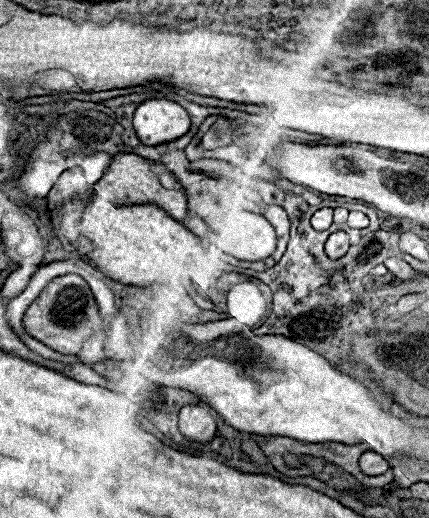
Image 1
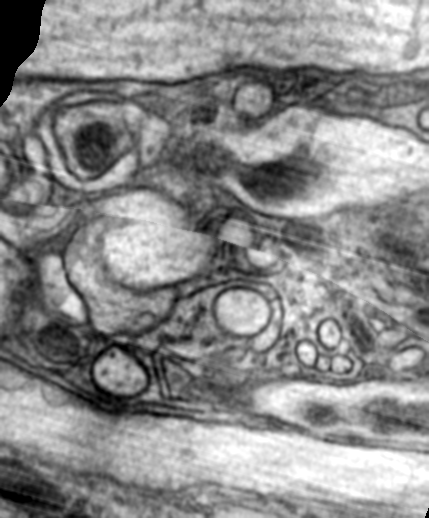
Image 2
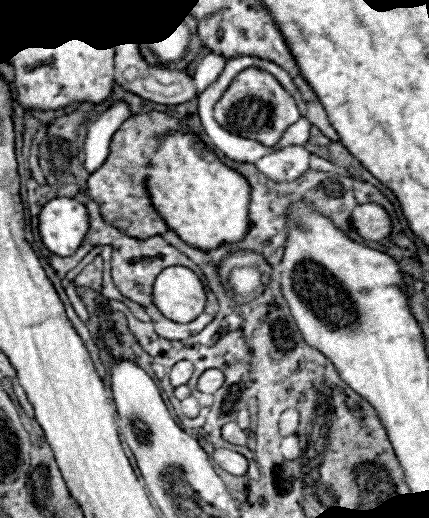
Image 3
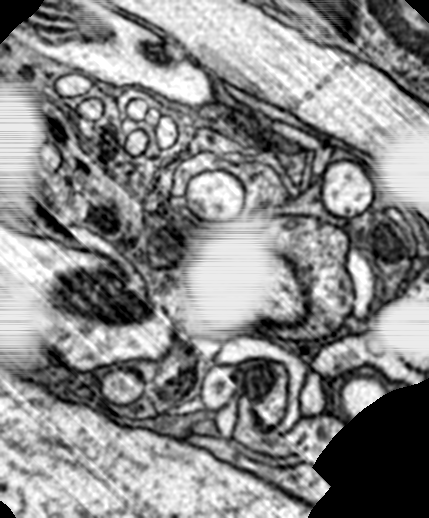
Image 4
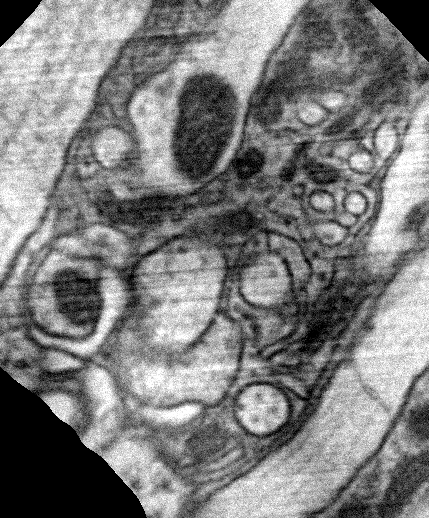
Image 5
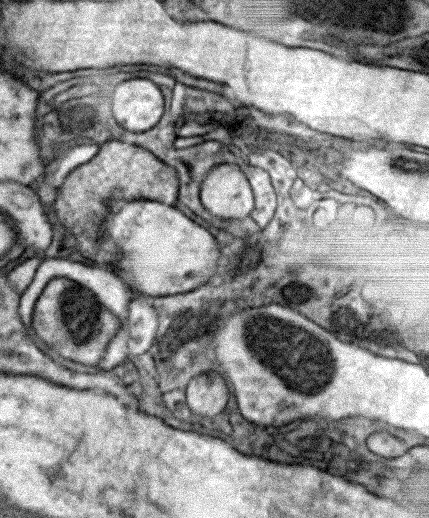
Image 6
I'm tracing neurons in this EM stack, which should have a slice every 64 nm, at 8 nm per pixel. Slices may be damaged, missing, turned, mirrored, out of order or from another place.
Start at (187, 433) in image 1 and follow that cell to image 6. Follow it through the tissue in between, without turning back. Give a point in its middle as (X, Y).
(206, 396)

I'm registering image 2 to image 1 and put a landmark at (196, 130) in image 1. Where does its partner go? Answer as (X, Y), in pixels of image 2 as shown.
(155, 377)

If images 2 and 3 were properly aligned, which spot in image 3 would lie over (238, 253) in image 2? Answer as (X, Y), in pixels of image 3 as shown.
(228, 260)

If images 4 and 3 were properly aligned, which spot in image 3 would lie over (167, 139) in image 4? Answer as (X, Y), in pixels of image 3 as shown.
(183, 366)

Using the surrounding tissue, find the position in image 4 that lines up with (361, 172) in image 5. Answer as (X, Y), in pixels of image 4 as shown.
(104, 106)

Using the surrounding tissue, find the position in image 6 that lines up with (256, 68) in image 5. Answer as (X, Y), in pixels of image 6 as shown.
(365, 359)

